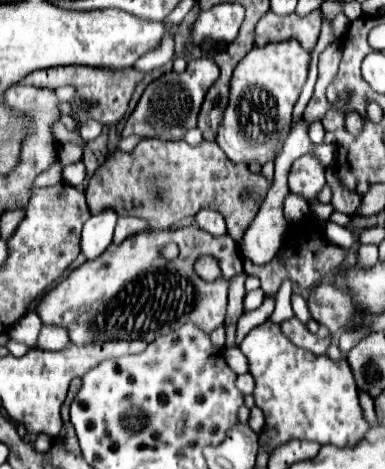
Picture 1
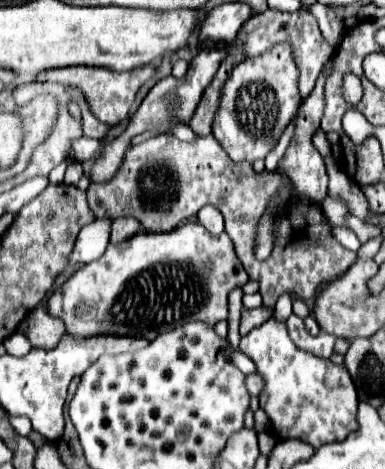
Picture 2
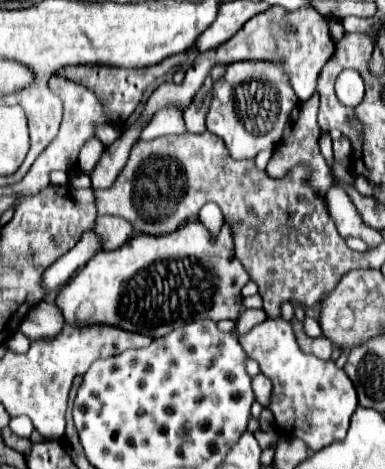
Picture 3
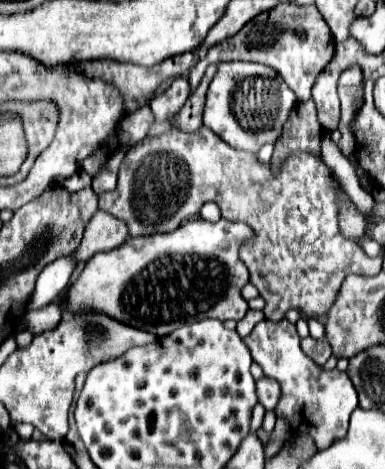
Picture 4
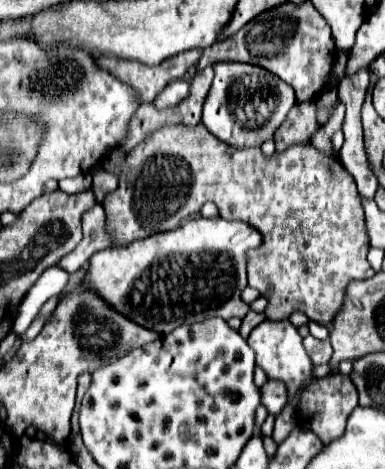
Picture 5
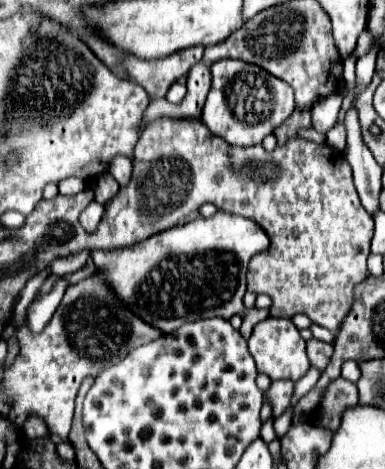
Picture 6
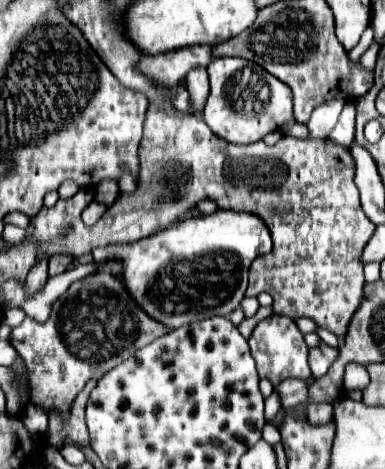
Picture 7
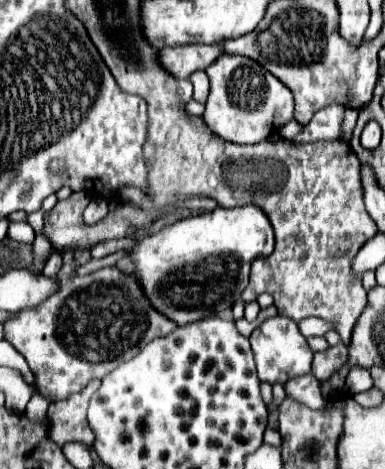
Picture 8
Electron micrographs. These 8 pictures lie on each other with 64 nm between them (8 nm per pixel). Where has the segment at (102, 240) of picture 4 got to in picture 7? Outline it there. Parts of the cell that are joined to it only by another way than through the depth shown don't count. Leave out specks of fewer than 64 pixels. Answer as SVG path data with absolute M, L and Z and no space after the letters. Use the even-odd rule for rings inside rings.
M92 202L92 204L82 212L82 220L84 220L84 224L92 226L92 224L96 224L96 222L100 220L100 216L102 216L104 212L106 212L106 206L104 206L104 204Z

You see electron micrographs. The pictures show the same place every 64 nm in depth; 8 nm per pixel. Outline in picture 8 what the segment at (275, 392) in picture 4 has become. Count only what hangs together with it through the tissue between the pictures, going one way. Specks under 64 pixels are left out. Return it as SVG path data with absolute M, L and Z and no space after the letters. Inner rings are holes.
M306 374L306 376L288 380L284 384L284 390L286 390L288 398L292 398L316 412L326 410L326 402L320 396L320 382L314 378L314 374Z

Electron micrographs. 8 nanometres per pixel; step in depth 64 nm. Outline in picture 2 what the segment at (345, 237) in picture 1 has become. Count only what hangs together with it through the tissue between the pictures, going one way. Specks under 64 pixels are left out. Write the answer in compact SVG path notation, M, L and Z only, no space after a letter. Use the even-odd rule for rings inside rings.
M330 224L330 228L332 228L332 236L336 236L336 240L338 240L344 248L348 248L348 250L352 250L352 252L356 252L356 250L360 248L360 240L356 238L356 234L354 234L352 230L348 230L348 228L344 228L344 226L334 226L334 224Z

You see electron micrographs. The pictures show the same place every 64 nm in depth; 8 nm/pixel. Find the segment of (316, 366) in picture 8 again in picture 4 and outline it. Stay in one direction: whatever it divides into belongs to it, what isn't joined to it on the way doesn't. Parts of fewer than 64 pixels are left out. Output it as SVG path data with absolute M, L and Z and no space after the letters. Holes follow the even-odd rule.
M304 338L302 340L302 350L316 362L316 364L326 364L326 360L332 356L332 348L328 340L314 340L314 338Z

